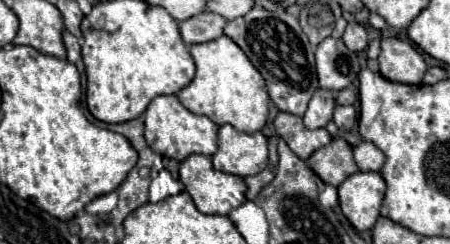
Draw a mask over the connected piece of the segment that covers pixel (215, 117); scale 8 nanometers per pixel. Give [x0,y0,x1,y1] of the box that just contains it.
[177,35,269,133]

